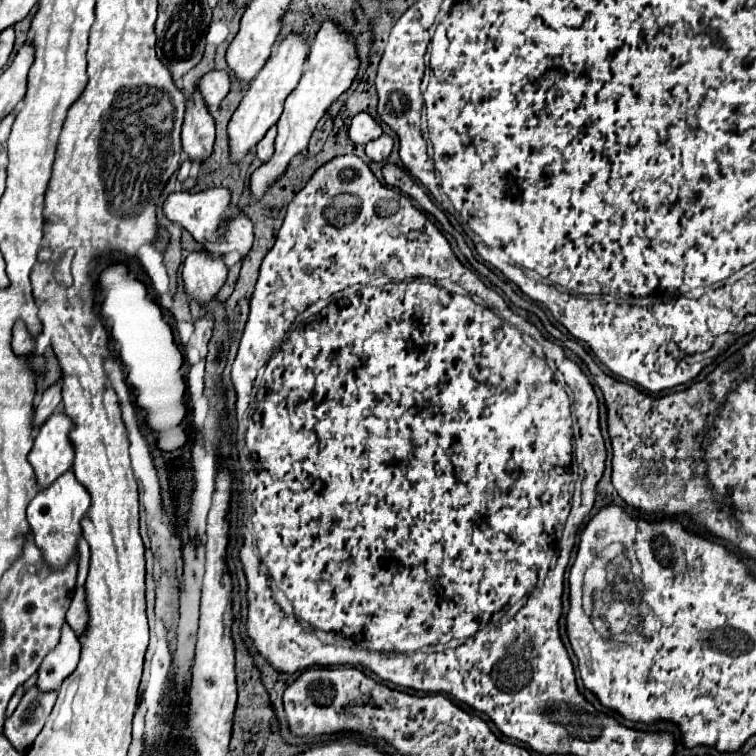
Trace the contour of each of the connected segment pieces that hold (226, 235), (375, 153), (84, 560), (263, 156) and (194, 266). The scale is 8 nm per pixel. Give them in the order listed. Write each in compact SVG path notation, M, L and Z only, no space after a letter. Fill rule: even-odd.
M212 188L204 192L174 192L166 198L164 202L164 214L172 220L178 222L184 230L188 230L196 242L200 242L210 254L228 254L228 252L240 252L242 256L248 254L248 250L254 244L254 232L252 232L252 222L250 218L236 208L226 208L222 210L222 204L230 204L232 196L226 188ZM228 220L228 228L220 232L222 224Z
M382 134L382 136L378 136L376 140L368 142L368 146L366 146L366 156L368 156L370 160L374 160L374 162L386 162L392 146L394 146L392 138L390 138L388 134Z
M80 538L80 570L78 570L78 586L82 586L82 584L86 582L88 560L90 560L90 548L88 548L88 542L86 542L84 538Z
M272 126L266 136L256 144L256 156L260 158L260 162L268 162L274 154L274 138L276 138L276 126Z
M206 250L192 252L188 254L182 268L186 294L192 300L206 304L222 288L222 284L226 282L226 274L228 274L228 268L224 264L224 256L212 258Z

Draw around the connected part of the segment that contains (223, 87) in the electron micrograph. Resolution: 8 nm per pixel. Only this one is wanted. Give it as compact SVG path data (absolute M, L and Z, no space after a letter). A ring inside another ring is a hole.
M212 70L200 78L198 86L208 106L220 106L230 92L230 76L224 70Z

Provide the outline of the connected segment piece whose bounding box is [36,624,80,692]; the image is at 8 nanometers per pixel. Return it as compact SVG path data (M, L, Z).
M64 624L58 646L42 660L38 668L36 688L40 692L58 690L58 686L76 670L78 660L80 660L80 642L74 630L68 624Z

